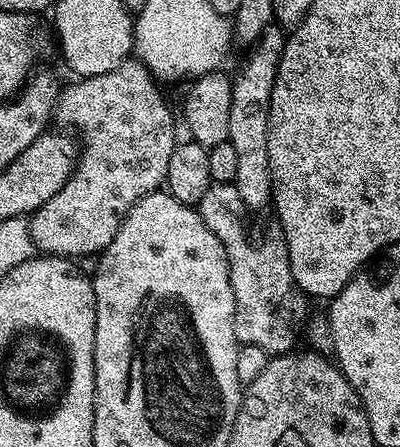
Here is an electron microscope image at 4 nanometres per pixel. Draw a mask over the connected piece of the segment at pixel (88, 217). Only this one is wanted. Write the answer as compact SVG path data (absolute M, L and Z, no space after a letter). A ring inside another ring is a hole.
M127 59L107 74L84 77L74 82L75 85L61 90L56 117L66 125L75 125L82 132L78 163L68 183L64 183L64 187L60 187L60 191L56 191L48 203L41 205L28 221L30 237L39 254L61 255L67 259L79 259L89 253L101 254L108 243L112 243L131 207L144 195L163 188L168 175L168 159L172 159L176 144L174 117L158 90L159 82L141 61Z

